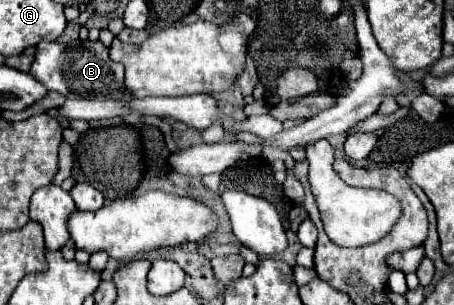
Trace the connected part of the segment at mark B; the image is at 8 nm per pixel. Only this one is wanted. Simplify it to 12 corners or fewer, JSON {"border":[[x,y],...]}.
{"border":[[40,41],[28,73],[66,99],[120,99],[100,41]]}

